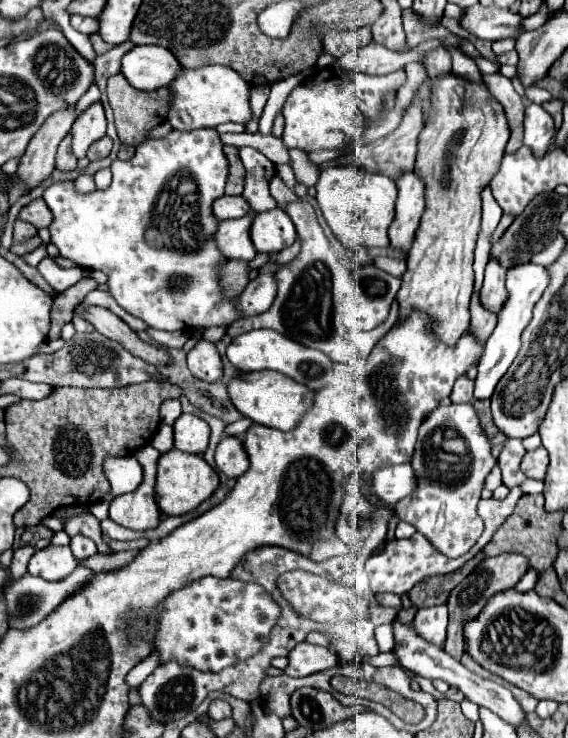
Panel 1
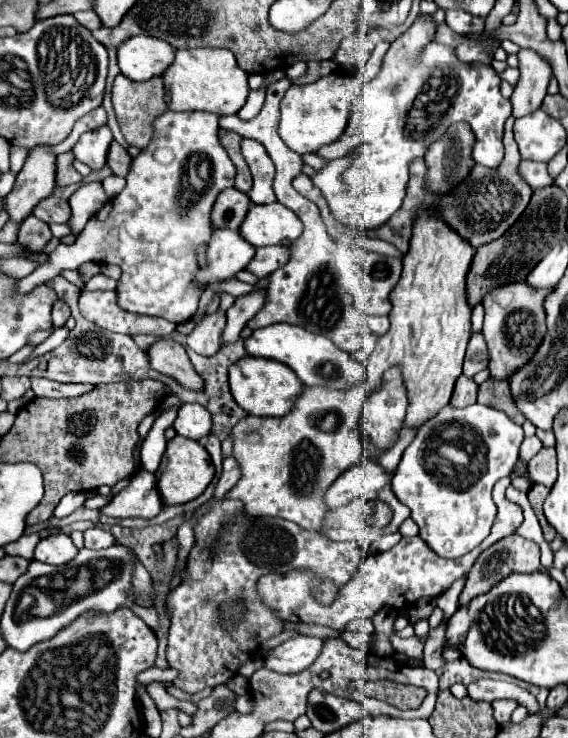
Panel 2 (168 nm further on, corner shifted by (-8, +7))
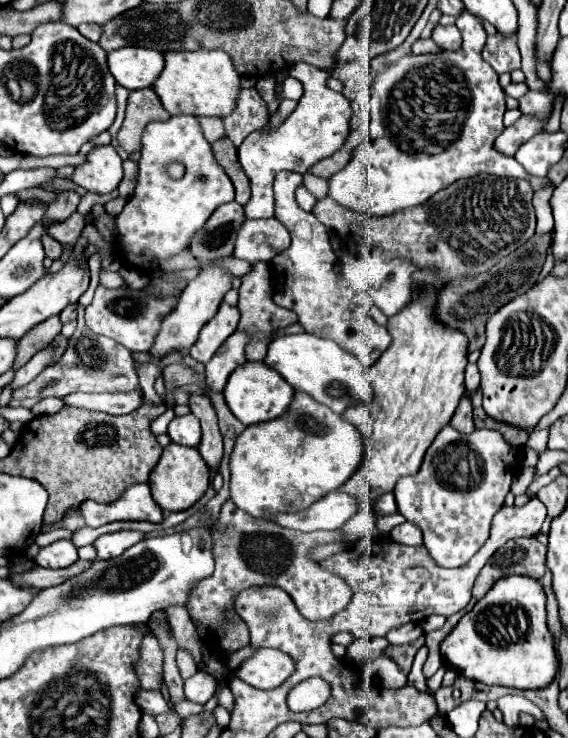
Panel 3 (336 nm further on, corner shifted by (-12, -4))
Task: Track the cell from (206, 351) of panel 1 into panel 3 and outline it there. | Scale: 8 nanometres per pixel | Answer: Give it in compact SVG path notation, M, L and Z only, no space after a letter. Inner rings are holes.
M222 301L222 305L218 307L218 313L204 325L196 345L190 349L192 359L200 363L208 363L216 353L216 349L236 331L238 319L240 319L238 307Z

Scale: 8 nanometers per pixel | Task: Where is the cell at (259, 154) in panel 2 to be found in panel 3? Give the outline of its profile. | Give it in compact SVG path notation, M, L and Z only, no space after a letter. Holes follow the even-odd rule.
M296 63L290 69L290 75L304 85L304 95L294 113L274 131L254 131L238 149L242 169L252 185L252 197L244 205L246 219L274 217L273 183L276 175L280 171L306 173L314 163L336 153L350 133L350 101L342 93L328 89L326 71L316 69L310 63Z

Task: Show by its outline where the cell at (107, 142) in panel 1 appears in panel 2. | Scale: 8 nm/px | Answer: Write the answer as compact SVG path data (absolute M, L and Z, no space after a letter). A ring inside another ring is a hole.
M114 140L112 144L110 144L110 150L108 150L108 166L112 168L112 172L114 174L118 174L118 176L126 176L126 172L128 172L128 166L130 166L130 156L128 156L128 152Z

